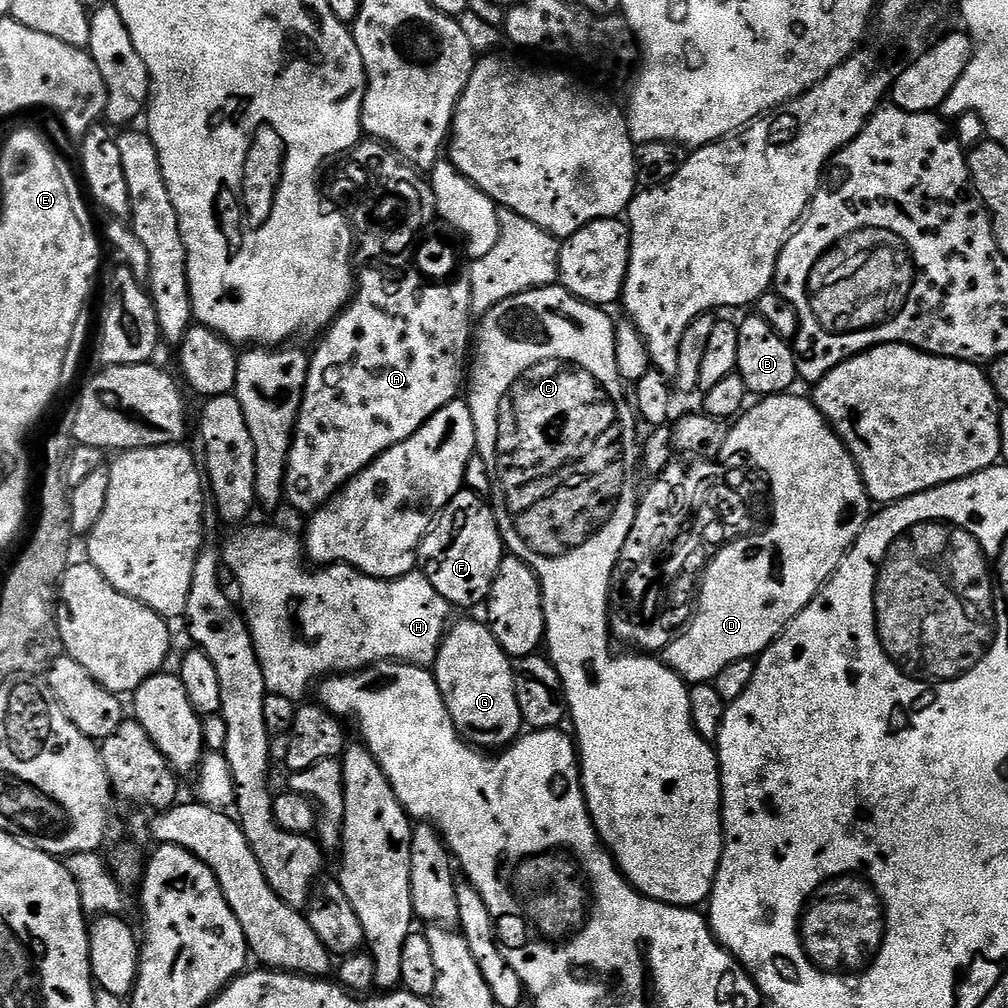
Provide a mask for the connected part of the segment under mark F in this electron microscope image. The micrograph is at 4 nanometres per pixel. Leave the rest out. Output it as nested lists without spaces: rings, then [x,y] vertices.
[[[461,490],[424,536],[418,553],[418,568],[448,604],[457,609],[472,608],[487,601],[505,555],[500,524],[491,503],[476,492]]]

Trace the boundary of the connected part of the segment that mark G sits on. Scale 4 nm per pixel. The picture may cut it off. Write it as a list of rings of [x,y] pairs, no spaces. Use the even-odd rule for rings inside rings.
[[[458,620],[444,633],[444,640],[440,643],[434,665],[436,685],[438,690],[442,690],[454,726],[469,744],[481,750],[503,750],[521,735],[525,727],[522,710],[518,706],[516,697],[513,657],[505,654],[502,646],[498,646],[498,638],[494,638],[487,623],[480,621],[479,624],[476,620]]]

